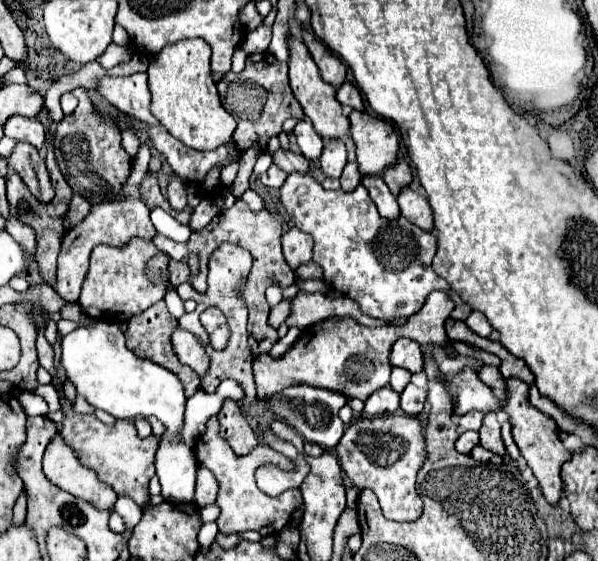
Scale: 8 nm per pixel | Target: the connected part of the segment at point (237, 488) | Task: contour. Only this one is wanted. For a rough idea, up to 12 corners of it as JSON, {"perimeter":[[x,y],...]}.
{"perimeter":[[217,417],[195,445],[219,481],[221,533],[277,535],[303,501],[299,489],[259,491],[261,465],[293,469],[267,445],[235,455]]}

